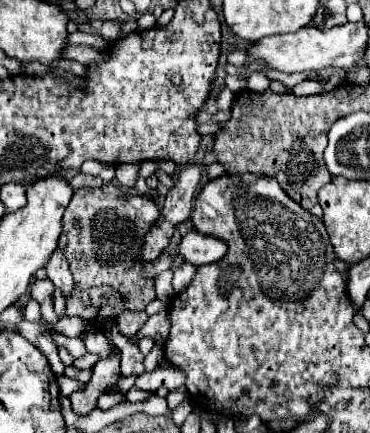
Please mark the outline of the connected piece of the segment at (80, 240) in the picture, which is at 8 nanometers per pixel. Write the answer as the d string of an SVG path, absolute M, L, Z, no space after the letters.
M103 185L99 189L79 189L73 195L71 203L65 209L63 233L59 237L59 249L63 249L75 279L75 287L73 287L75 291L71 293L71 299L65 299L65 307L67 307L65 315L83 317L95 323L95 321L103 321L105 313L113 311L115 305L119 303L123 305L123 309L137 307L137 311L143 311L147 303L155 299L155 279L145 277L143 267L147 263L139 261L139 251L143 249L143 239L147 231L151 231L157 219L159 219L159 209L151 199L141 195L123 195L123 191L117 185Z

